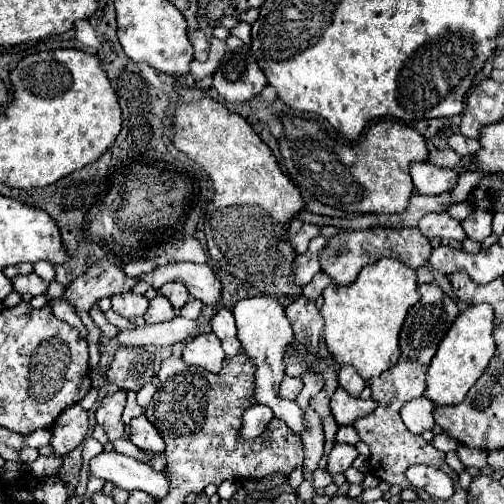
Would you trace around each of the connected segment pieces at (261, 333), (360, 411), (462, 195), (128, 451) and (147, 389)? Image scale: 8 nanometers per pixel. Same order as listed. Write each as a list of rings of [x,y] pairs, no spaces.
[[[251,297],[251,299],[241,299],[235,305],[233,315],[237,321],[237,337],[243,345],[243,349],[247,351],[247,357],[257,367],[255,369],[255,395],[253,395],[255,403],[271,407],[275,417],[283,419],[287,423],[287,427],[293,429],[293,433],[301,435],[301,431],[305,429],[303,411],[299,409],[299,405],[295,401],[283,399],[279,395],[279,385],[281,385],[281,379],[285,377],[283,355],[285,355],[287,345],[293,341],[291,323],[285,317],[285,309],[273,297]]]
[[[341,387],[333,393],[333,415],[339,425],[351,425],[355,419],[369,415],[377,407],[375,399],[353,399]]]
[[[467,172],[461,174],[458,178],[457,185],[451,192],[451,198],[453,203],[460,203],[468,198],[472,189],[477,186],[477,183],[484,177],[487,173],[481,172]]]
[[[119,439],[119,441],[115,441],[115,443],[113,443],[113,449],[115,449],[117,453],[123,453],[123,455],[129,455],[129,457],[135,457],[135,459],[139,459],[139,461],[145,461],[145,463],[147,463],[147,451],[137,449],[131,441]]]
[[[153,377],[153,383],[151,385],[145,385],[139,393],[137,393],[137,403],[139,403],[139,407],[145,411],[147,409],[147,405],[151,403],[151,397],[153,397],[153,393],[155,393],[155,377]]]

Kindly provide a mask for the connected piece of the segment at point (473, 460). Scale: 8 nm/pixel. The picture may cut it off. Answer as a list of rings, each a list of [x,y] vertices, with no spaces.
[[[461,445],[457,449],[459,453],[459,459],[465,467],[477,467],[477,469],[483,469],[487,465],[487,451],[483,449],[469,449],[465,445]]]

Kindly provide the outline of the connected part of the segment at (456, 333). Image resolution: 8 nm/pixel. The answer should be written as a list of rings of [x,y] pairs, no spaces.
[[[487,303],[469,305],[459,317],[453,321],[451,329],[443,337],[443,341],[437,347],[435,357],[431,359],[427,367],[427,389],[425,395],[435,405],[455,405],[461,403],[467,395],[467,391],[475,385],[477,377],[487,367],[489,359],[495,353],[495,339],[493,339],[493,309]]]

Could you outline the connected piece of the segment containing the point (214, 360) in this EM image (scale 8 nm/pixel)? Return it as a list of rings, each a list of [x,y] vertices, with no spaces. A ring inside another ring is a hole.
[[[203,333],[185,343],[181,357],[187,365],[199,365],[211,373],[217,373],[221,369],[225,353],[215,333]]]

